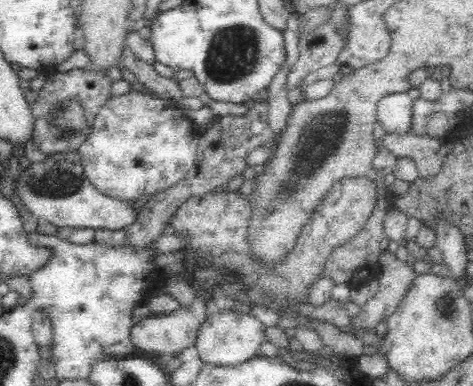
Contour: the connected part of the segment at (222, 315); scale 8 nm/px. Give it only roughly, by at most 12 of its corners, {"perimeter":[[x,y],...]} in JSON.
{"perimeter":[[250,311],[213,312],[195,348],[209,365],[255,357],[265,328]]}

